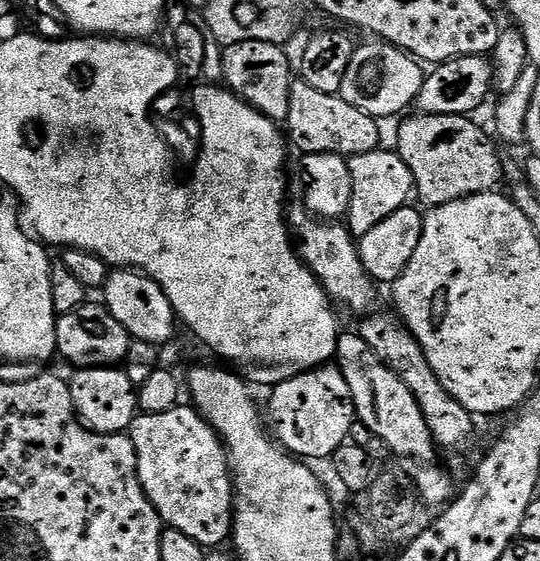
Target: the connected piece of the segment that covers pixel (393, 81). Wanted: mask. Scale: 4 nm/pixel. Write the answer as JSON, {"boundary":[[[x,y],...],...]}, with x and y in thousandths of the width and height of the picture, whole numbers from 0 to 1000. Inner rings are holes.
{"boundary":[[[685,75],[657,84],[652,111],[644,111],[644,125],[637,125],[631,171],[644,189],[659,189],[659,196],[674,196],[674,203],[694,210],[707,207],[743,209],[752,191],[765,187],[778,168],[778,153],[785,141],[785,121],[757,93],[730,78]]]}

